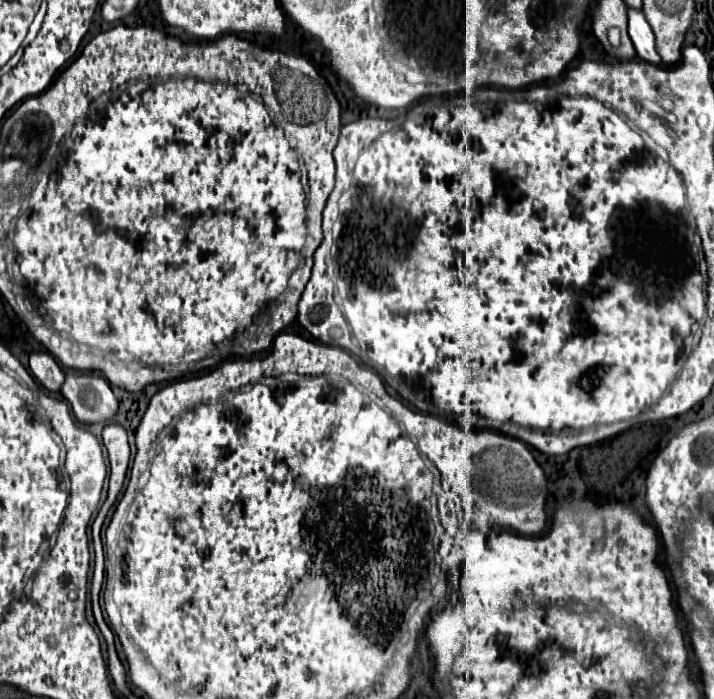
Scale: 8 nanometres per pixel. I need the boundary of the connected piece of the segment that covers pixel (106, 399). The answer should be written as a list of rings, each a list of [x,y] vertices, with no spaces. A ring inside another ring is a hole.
[[[69,372],[61,394],[69,400],[79,422],[107,422],[115,416],[117,398],[109,382],[97,372]]]

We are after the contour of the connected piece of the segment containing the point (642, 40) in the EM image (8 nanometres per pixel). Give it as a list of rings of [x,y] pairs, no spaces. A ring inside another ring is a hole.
[[[629,8],[629,36],[633,40],[637,56],[641,60],[661,64],[661,58],[655,50],[655,36],[653,36],[653,30],[651,30],[649,22],[645,20],[643,10]]]

